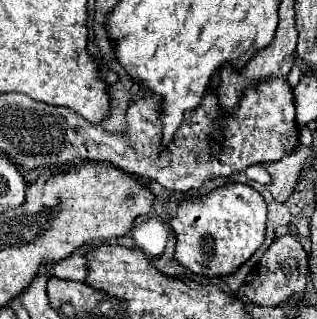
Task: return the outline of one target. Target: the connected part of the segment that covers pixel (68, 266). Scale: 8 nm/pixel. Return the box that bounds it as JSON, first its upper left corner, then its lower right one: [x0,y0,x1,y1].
[46,253,86,281]

